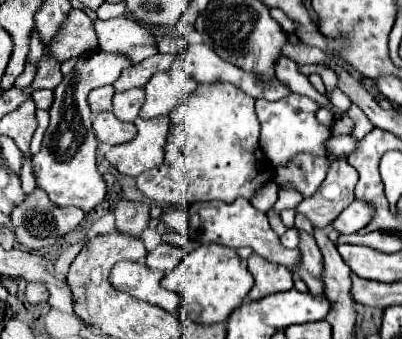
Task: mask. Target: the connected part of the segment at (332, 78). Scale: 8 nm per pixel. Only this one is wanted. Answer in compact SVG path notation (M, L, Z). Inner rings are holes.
M299 65L299 71L304 75L310 75L311 72L317 73L321 76L326 88L325 96L329 99L329 93L331 93L334 86L339 83L337 74L331 70L318 65Z

